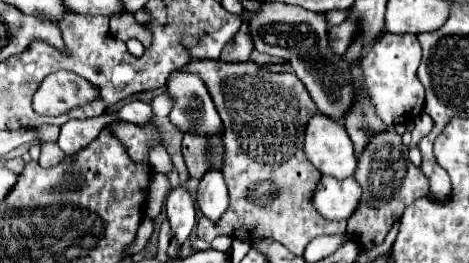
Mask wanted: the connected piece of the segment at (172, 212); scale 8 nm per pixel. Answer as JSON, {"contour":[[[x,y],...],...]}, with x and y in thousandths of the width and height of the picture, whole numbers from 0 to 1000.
{"contour":[[[367,715],[354,753],[354,814],[375,913],[388,928],[401,913],[418,859],[418,791],[409,745],[388,715]]]}

